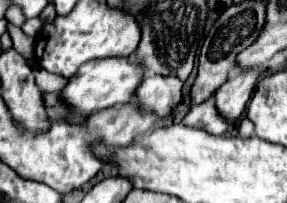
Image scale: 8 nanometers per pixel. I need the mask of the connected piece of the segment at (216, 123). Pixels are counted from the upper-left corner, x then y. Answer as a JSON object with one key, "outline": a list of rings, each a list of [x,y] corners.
{"outline":[[[213,97],[207,99],[201,105],[193,105],[189,109],[189,113],[183,117],[183,123],[189,127],[197,127],[203,129],[211,135],[223,135],[229,127],[229,123],[225,123],[225,119],[221,119],[219,111],[215,111],[215,103]]]}

